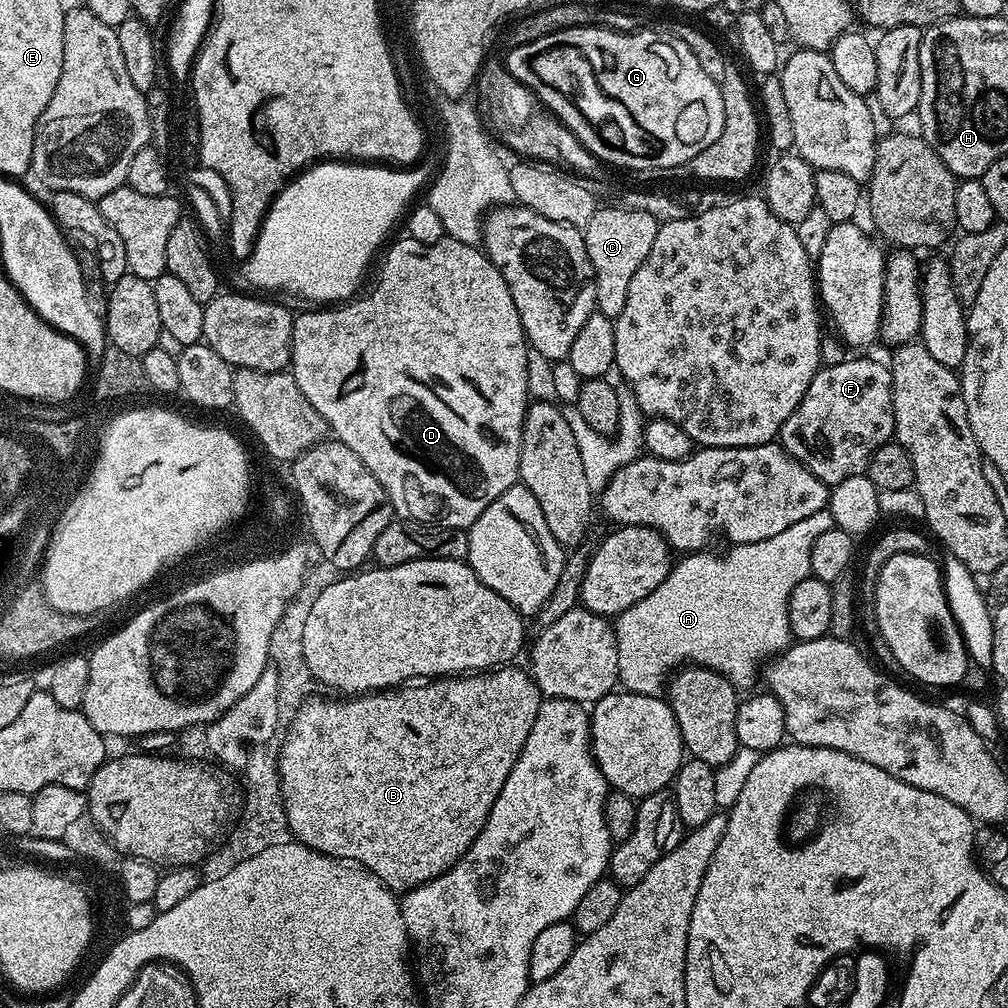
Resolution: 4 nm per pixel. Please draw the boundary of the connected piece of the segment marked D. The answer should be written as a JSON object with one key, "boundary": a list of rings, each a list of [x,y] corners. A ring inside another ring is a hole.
{"boundary":[[[411,238],[403,239],[398,241],[388,253],[386,253],[387,251],[383,253],[383,256],[385,255],[384,265],[380,268],[380,277],[377,278],[376,285],[373,286],[372,293],[369,296],[364,296],[361,300],[353,299],[351,302],[344,302],[339,306],[328,306],[332,308],[326,309],[325,312],[315,312],[315,310],[302,312],[293,319],[290,371],[292,377],[298,382],[298,390],[302,390],[302,394],[306,394],[310,406],[314,406],[314,410],[318,410],[318,414],[327,422],[331,435],[346,446],[350,446],[350,450],[354,450],[354,454],[358,454],[358,458],[362,458],[366,470],[370,470],[370,474],[374,474],[374,478],[378,478],[378,482],[386,490],[388,501],[392,503],[393,513],[399,519],[416,520],[420,524],[437,524],[438,526],[450,526],[451,528],[467,530],[479,518],[482,510],[486,510],[486,506],[490,506],[490,502],[494,502],[494,498],[498,498],[510,485],[517,483],[520,475],[522,426],[524,425],[524,412],[530,403],[528,387],[526,386],[526,362],[528,361],[528,349],[530,345],[527,338],[524,337],[524,327],[518,318],[518,306],[514,306],[514,298],[510,294],[508,284],[502,278],[500,271],[492,265],[491,260],[488,259],[487,255],[477,245],[458,242],[451,238],[445,238],[433,244],[423,244]]]}

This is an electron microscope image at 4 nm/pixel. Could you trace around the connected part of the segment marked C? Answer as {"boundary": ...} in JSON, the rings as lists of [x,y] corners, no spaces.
{"boundary":[[[617,206],[617,208],[597,207],[594,218],[584,225],[584,245],[590,258],[592,278],[596,281],[596,311],[615,317],[622,314],[622,306],[626,306],[626,293],[630,290],[630,282],[638,271],[638,266],[646,262],[646,254],[650,254],[654,246],[654,234],[658,234],[661,221],[655,220],[642,210],[634,210]]]}

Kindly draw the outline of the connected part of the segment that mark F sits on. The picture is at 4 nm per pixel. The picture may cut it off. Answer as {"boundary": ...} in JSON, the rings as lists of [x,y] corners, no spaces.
{"boundary":[[[845,358],[836,365],[821,367],[814,374],[802,402],[786,418],[780,427],[778,443],[789,452],[799,464],[805,464],[823,484],[835,486],[846,478],[854,478],[867,473],[868,459],[878,450],[878,446],[889,443],[895,437],[894,402],[892,401],[892,369],[880,360],[851,360]]]}

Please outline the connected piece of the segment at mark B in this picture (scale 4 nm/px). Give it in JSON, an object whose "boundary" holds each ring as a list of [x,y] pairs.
{"boundary":[[[501,666],[485,671],[483,674],[461,674],[459,676],[450,676],[447,678],[436,678],[431,682],[416,682],[411,686],[397,686],[389,688],[387,691],[370,692],[367,694],[349,695],[347,698],[334,698],[338,700],[323,700],[316,694],[309,695],[300,708],[294,712],[287,727],[292,731],[292,736],[288,736],[288,748],[284,748],[284,796],[288,796],[288,816],[292,819],[292,828],[296,828],[298,838],[308,848],[313,848],[315,852],[321,852],[327,856],[336,856],[339,860],[353,860],[355,864],[361,864],[364,868],[369,868],[375,876],[380,879],[387,888],[391,888],[397,894],[409,892],[412,888],[417,888],[420,884],[429,884],[434,878],[438,878],[447,868],[452,868],[460,857],[466,854],[466,850],[478,838],[490,810],[494,806],[494,798],[502,794],[502,785],[506,778],[510,778],[510,770],[514,770],[514,762],[526,742],[526,737],[530,734],[530,726],[534,726],[534,718],[538,718],[538,706],[542,699],[542,693],[536,681],[532,679],[527,671],[516,666]]]}

